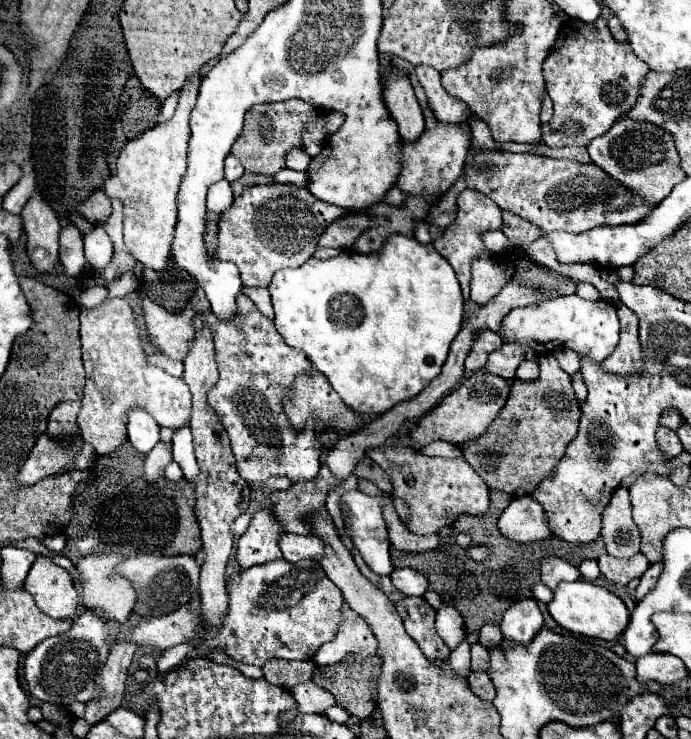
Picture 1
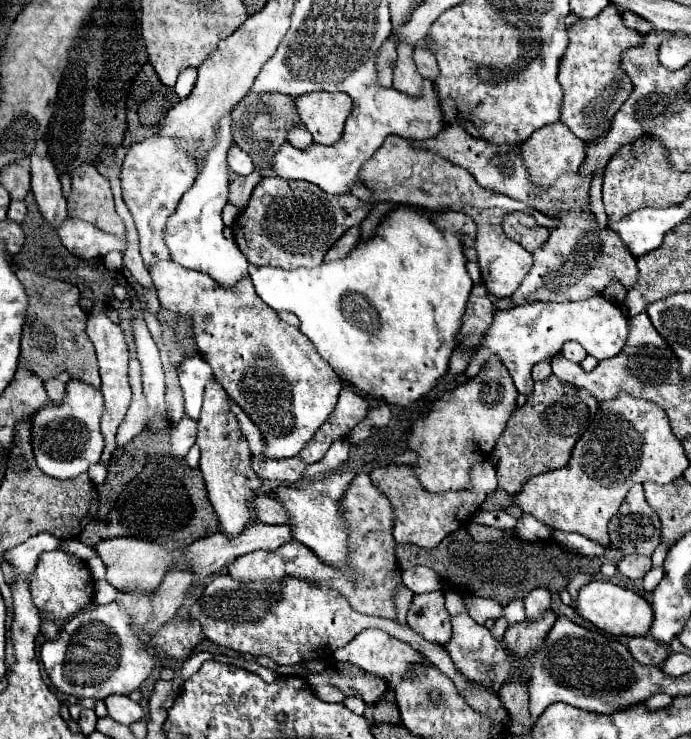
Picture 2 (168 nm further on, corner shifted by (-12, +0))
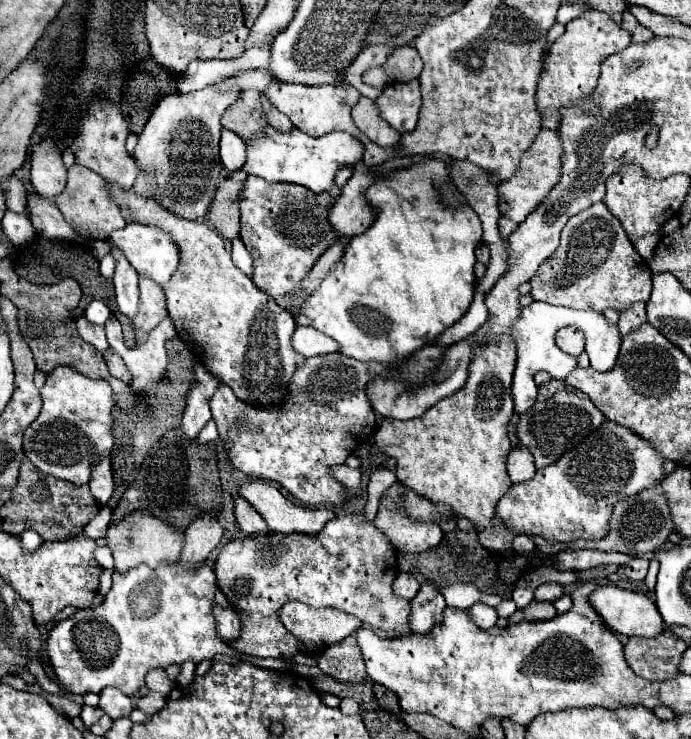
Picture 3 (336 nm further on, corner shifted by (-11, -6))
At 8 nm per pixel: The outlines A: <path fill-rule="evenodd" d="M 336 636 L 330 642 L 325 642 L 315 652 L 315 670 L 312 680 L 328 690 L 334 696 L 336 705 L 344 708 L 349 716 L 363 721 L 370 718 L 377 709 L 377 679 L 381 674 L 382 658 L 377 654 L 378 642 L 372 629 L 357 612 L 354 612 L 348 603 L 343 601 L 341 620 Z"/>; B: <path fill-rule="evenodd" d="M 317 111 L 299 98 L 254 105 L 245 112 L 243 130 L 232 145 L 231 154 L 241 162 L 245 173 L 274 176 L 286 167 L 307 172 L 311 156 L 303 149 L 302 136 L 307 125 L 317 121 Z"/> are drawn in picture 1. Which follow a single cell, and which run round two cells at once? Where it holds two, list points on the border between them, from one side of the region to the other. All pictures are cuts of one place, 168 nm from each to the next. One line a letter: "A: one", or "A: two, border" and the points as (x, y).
A: two, border (376, 653), (360, 657), (348, 654), (337, 663), (315, 667)
B: two, border (302, 149), (293, 147), (285, 155), (286, 166)

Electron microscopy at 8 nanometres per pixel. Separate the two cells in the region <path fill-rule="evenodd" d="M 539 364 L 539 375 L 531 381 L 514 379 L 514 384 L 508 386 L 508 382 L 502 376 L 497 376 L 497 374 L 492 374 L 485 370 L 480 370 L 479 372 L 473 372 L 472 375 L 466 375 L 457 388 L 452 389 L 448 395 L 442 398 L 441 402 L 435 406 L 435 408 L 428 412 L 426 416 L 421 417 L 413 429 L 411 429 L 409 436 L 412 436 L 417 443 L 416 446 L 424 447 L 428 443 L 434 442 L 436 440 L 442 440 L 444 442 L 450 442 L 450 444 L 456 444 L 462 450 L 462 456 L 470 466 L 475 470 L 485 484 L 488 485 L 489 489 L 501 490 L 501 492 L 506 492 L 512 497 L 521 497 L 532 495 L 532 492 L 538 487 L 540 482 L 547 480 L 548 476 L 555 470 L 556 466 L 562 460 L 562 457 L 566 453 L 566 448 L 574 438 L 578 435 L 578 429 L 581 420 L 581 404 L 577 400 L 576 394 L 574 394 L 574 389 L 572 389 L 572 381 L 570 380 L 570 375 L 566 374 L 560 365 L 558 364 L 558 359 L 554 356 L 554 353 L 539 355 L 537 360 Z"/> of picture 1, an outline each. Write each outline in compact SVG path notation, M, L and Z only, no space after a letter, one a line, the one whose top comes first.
M554 353L539 355L539 375L531 381L514 379L508 400L492 420L484 435L459 444L462 456L475 470L489 489L501 490L512 497L532 495L540 482L547 480L566 453L566 448L578 435L581 404L577 400L570 375L566 374Z
M483 369L473 372L472 375L466 375L457 388L452 389L452 392L444 396L432 411L416 422L409 436L418 442L418 444L414 443L418 447L424 447L436 440L459 446L459 444L476 439L484 435L492 420L495 420L496 415L506 404L510 390L511 387L508 386L505 378Z

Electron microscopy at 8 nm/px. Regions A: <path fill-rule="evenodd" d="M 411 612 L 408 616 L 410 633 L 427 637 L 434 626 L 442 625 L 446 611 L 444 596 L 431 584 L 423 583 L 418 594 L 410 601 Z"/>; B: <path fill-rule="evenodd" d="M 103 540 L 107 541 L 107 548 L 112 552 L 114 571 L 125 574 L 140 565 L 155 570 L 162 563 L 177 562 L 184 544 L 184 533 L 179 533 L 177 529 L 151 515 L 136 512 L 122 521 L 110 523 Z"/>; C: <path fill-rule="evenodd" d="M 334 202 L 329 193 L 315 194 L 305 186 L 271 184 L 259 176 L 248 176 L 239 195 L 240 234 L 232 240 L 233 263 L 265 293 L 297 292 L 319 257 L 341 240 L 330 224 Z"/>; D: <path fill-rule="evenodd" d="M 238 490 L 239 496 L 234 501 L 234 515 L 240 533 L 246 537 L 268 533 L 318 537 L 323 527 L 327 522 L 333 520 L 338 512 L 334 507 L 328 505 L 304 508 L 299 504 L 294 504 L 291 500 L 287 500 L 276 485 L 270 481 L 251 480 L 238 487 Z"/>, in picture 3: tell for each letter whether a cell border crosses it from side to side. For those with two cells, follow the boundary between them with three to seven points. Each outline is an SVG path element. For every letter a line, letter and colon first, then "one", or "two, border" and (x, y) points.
A: one
B: one
C: two, border (239, 236), (252, 260), (252, 276)
D: two, border (239, 495), (263, 518), (268, 532)

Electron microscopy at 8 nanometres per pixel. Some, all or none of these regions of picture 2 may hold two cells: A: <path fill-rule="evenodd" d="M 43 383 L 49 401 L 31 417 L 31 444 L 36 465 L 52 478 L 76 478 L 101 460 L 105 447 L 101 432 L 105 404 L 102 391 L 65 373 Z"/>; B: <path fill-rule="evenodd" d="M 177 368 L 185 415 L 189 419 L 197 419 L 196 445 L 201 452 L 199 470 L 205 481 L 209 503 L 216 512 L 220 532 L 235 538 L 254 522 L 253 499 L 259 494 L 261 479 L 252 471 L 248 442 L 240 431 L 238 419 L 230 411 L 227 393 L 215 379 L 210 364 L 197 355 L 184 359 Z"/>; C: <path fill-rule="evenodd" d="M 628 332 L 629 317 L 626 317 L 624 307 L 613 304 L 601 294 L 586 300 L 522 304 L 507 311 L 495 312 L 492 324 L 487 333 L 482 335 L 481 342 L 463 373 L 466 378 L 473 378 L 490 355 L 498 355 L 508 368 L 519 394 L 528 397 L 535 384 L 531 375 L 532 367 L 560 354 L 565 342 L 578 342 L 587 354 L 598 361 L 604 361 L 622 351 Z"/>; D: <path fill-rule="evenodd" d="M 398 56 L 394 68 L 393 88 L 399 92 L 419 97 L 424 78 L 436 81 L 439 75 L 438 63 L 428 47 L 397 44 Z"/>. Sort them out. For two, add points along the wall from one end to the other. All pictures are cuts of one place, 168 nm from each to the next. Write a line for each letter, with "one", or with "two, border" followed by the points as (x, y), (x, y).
A: two, border (70, 378), (65, 383), (64, 395), (61, 399), (58, 402), (49, 401)
B: two, border (214, 379), (204, 388), (199, 419)
C: one
D: two, border (415, 46), (411, 53), (411, 60), (422, 79)

